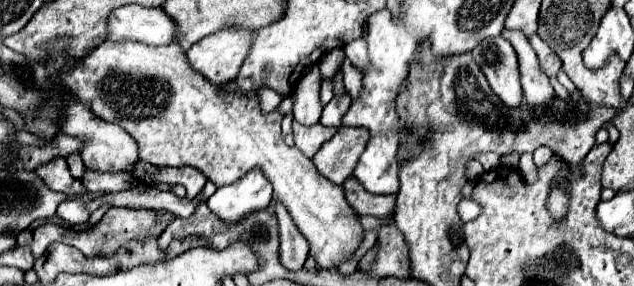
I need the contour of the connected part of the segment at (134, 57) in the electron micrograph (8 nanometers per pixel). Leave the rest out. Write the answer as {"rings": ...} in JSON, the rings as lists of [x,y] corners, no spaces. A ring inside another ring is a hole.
{"rings":[[[63,36],[48,43],[50,47],[47,47],[47,51],[51,53],[51,61],[47,65],[55,71],[55,79],[61,85],[65,85],[81,103],[85,103],[93,115],[97,115],[107,123],[115,123],[123,127],[137,141],[139,157],[143,161],[149,161],[153,165],[169,165],[169,167],[183,167],[183,165],[195,167],[217,187],[235,183],[251,169],[259,167],[273,185],[271,203],[273,205],[281,203],[289,211],[291,219],[309,241],[311,253],[315,255],[317,263],[323,269],[339,269],[361,247],[365,239],[365,229],[361,227],[359,213],[347,203],[341,185],[333,185],[313,167],[311,159],[307,159],[301,151],[295,151],[293,147],[287,147],[283,143],[281,137],[283,113],[279,113],[277,109],[271,113],[263,113],[257,95],[229,93],[223,87],[213,85],[189,65],[187,53],[179,45],[147,47],[145,43],[139,41],[113,43],[105,39],[103,43],[99,43],[99,47],[83,55],[81,61],[69,57],[67,47],[71,41],[73,41],[71,37]],[[69,61],[75,63],[69,67],[67,73],[65,65]]]}

